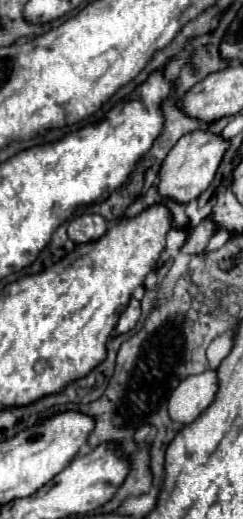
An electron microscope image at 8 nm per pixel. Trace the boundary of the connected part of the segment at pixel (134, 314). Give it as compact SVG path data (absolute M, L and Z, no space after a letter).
M132 298L126 306L126 310L120 314L120 320L116 324L116 334L124 334L124 332L130 332L136 322L140 318L140 302L136 298Z

